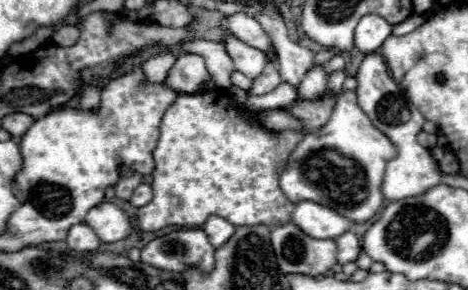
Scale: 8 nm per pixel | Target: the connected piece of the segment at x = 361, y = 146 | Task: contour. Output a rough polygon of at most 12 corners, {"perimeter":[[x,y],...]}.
{"perimeter":[[343,92],[279,184],[353,222],[383,206],[395,144]]}

